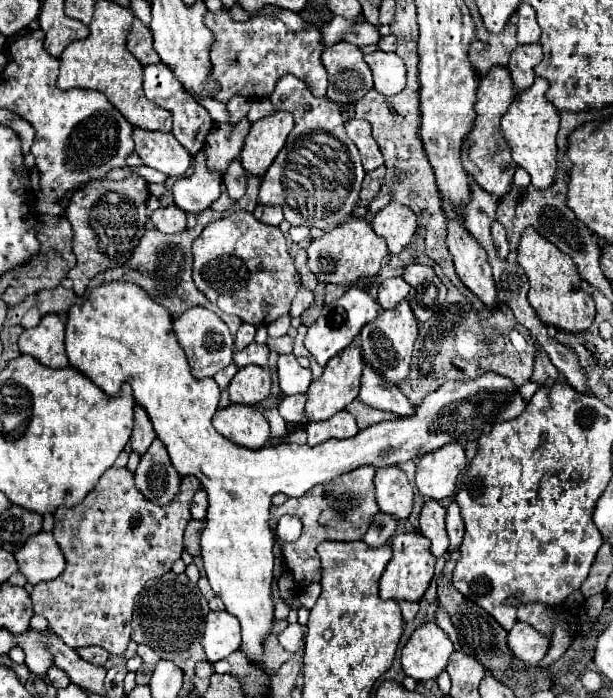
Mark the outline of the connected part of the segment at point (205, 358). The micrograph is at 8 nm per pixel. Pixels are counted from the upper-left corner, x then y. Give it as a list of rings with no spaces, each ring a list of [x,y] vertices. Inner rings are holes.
[[[201,306],[185,310],[185,314],[181,314],[179,318],[173,320],[173,332],[177,336],[179,346],[183,348],[185,356],[187,356],[191,374],[195,378],[215,376],[219,370],[223,370],[225,366],[229,366],[233,362],[233,338],[229,334],[229,328],[211,310],[201,308]]]

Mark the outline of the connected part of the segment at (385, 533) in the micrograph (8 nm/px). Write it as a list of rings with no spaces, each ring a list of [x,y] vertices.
[[[377,512],[363,542],[377,548],[381,544],[387,544],[393,536],[395,536],[395,530],[397,530],[397,518],[391,516],[391,514],[385,514],[385,512]]]

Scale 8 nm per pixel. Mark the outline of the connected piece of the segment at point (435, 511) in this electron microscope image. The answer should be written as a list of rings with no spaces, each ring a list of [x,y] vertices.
[[[427,500],[419,514],[419,532],[431,540],[431,554],[435,558],[443,556],[449,546],[445,530],[445,506],[437,500]]]

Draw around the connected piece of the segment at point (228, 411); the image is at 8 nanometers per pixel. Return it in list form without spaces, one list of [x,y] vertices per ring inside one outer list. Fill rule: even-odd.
[[[231,404],[225,410],[217,410],[213,416],[213,428],[231,440],[233,444],[257,450],[269,440],[269,422],[255,406]]]

